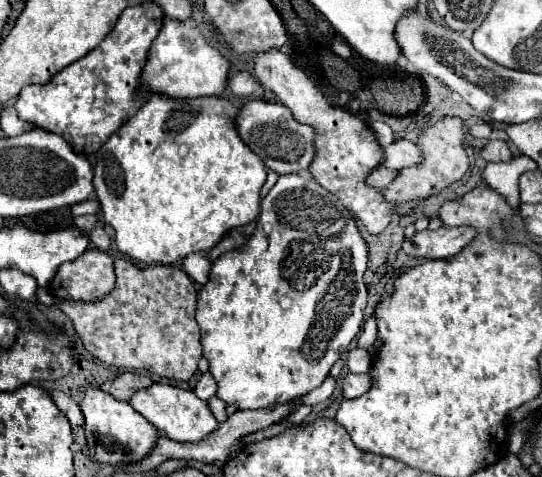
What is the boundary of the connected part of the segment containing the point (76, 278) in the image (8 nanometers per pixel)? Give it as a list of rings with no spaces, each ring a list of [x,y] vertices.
[[[88,248],[80,258],[64,262],[52,278],[48,290],[60,300],[98,300],[114,288],[112,258],[98,250]]]

